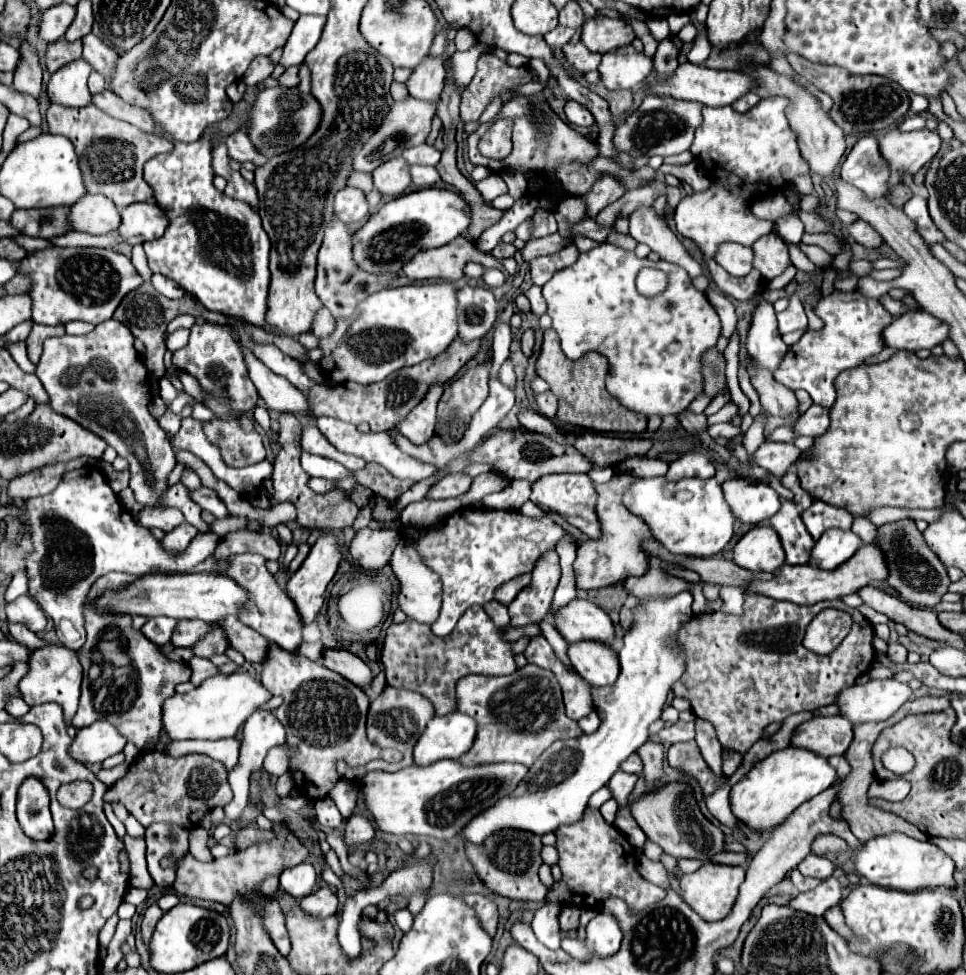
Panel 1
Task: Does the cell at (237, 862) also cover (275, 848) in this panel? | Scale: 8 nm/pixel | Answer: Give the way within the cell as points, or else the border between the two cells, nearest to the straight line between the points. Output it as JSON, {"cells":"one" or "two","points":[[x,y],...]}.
{"cells":"one","points":[[250,857]]}

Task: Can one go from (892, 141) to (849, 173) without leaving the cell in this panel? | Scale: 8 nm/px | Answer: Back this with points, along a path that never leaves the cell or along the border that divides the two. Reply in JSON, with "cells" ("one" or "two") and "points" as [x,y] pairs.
{"cells":"two","points":[[878,135],[880,155],[886,162],[888,169],[890,169],[887,192]]}

